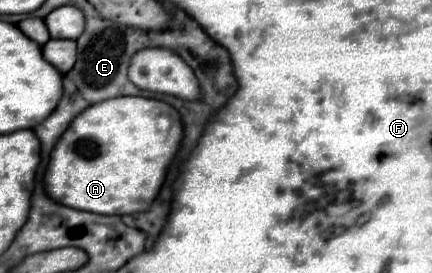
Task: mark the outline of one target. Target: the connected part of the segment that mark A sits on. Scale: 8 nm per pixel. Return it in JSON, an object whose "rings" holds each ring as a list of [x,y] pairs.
{"rings":[[[120,96],[108,102],[98,102],[82,110],[50,152],[50,162],[44,174],[46,194],[64,206],[94,214],[134,214],[146,210],[158,196],[164,184],[164,172],[174,160],[182,140],[180,114],[166,102],[142,96]]]}

